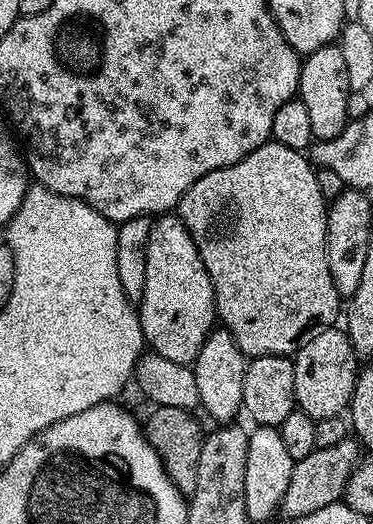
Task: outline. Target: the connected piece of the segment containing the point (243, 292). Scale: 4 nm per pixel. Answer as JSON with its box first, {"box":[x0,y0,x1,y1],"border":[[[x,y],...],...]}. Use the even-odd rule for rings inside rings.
{"box":[179,141,343,356],"border":[[[272,141],[257,147],[235,165],[199,177],[183,193],[179,217],[191,233],[211,277],[220,322],[225,322],[222,323],[224,330],[232,333],[246,356],[292,356],[305,340],[338,322],[343,299],[337,294],[335,281],[331,281],[327,257],[328,216],[327,201],[319,189],[314,164],[302,152]]]}

